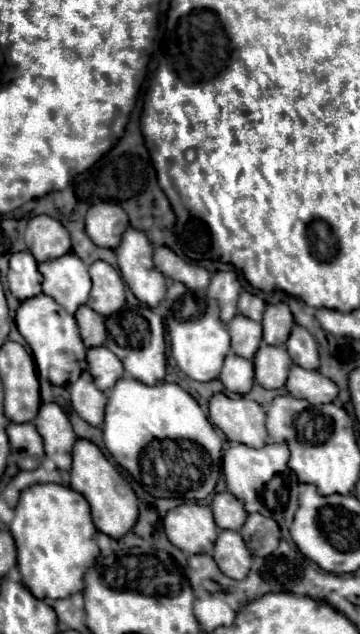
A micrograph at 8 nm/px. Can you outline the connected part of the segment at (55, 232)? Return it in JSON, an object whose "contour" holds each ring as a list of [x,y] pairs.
{"contour":[[[38,215],[30,219],[24,241],[38,263],[58,259],[70,253],[72,247],[70,235],[68,231],[64,231],[64,225],[48,215]]]}

